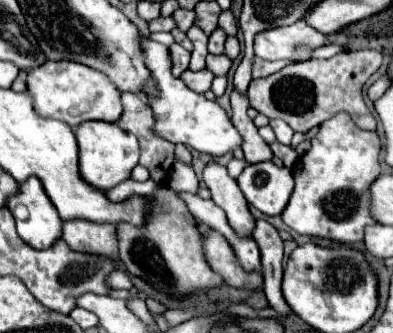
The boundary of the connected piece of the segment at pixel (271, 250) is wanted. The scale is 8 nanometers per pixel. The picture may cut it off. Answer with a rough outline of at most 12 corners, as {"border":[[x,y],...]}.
{"border":[[267,220],[253,240],[261,252],[263,292],[279,314],[291,314],[281,294],[283,240]]}

